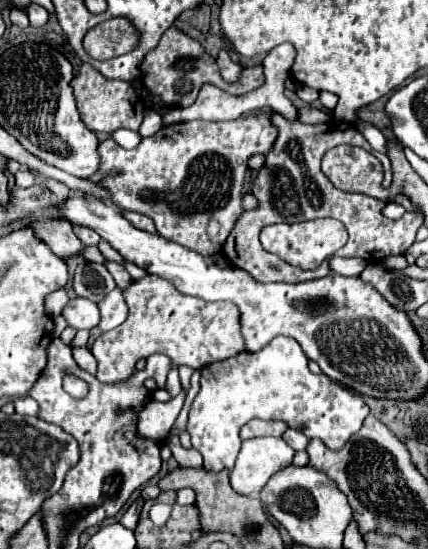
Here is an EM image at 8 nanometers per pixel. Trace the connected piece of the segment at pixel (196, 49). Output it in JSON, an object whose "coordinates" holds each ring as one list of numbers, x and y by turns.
{"coordinates":[[176,27,168,29,160,37,160,43,152,51,146,53,146,57,144,57,142,65,140,65,140,71,142,71,142,83,154,95,158,95,168,107,188,107,188,105,192,105,194,99,196,99,196,95,198,95,198,91,200,91,200,87,204,83,212,83,212,85,216,85,222,91,232,93,232,95,248,93,248,91,260,87,264,83,264,73,262,73,262,67,260,65,244,69,238,83,226,83,220,77,220,73,218,73,216,61,204,51,204,47,196,39,186,37]]}

